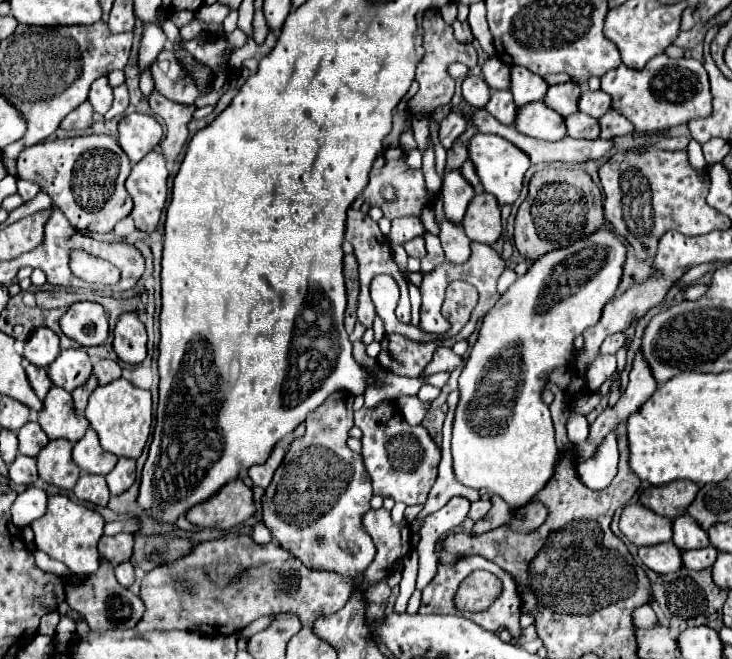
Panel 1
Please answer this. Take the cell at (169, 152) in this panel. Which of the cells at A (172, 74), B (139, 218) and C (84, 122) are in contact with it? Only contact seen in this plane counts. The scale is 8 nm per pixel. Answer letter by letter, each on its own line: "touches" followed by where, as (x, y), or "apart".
A: touches (171, 100)
B: touches (164, 158)
C: apart

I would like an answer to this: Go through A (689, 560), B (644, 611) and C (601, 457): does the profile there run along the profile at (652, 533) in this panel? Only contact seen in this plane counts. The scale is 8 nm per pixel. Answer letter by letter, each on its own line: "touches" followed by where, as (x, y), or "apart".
A: apart
B: apart
C: apart

